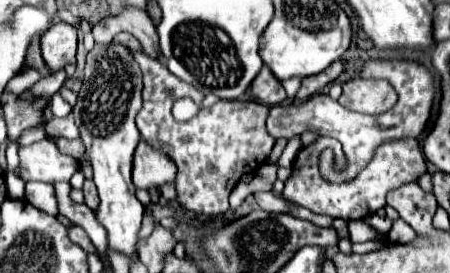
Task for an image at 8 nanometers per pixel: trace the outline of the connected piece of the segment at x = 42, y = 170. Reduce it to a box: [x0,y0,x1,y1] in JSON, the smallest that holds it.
[19,139,79,183]

